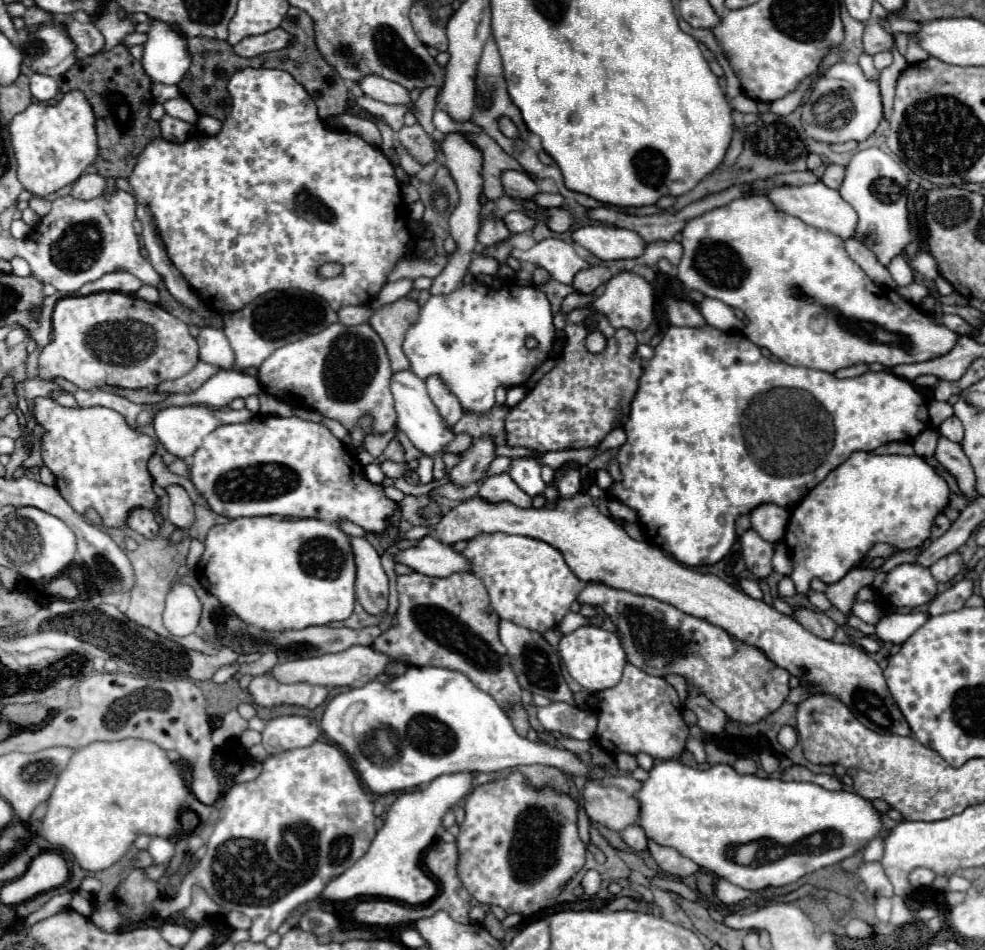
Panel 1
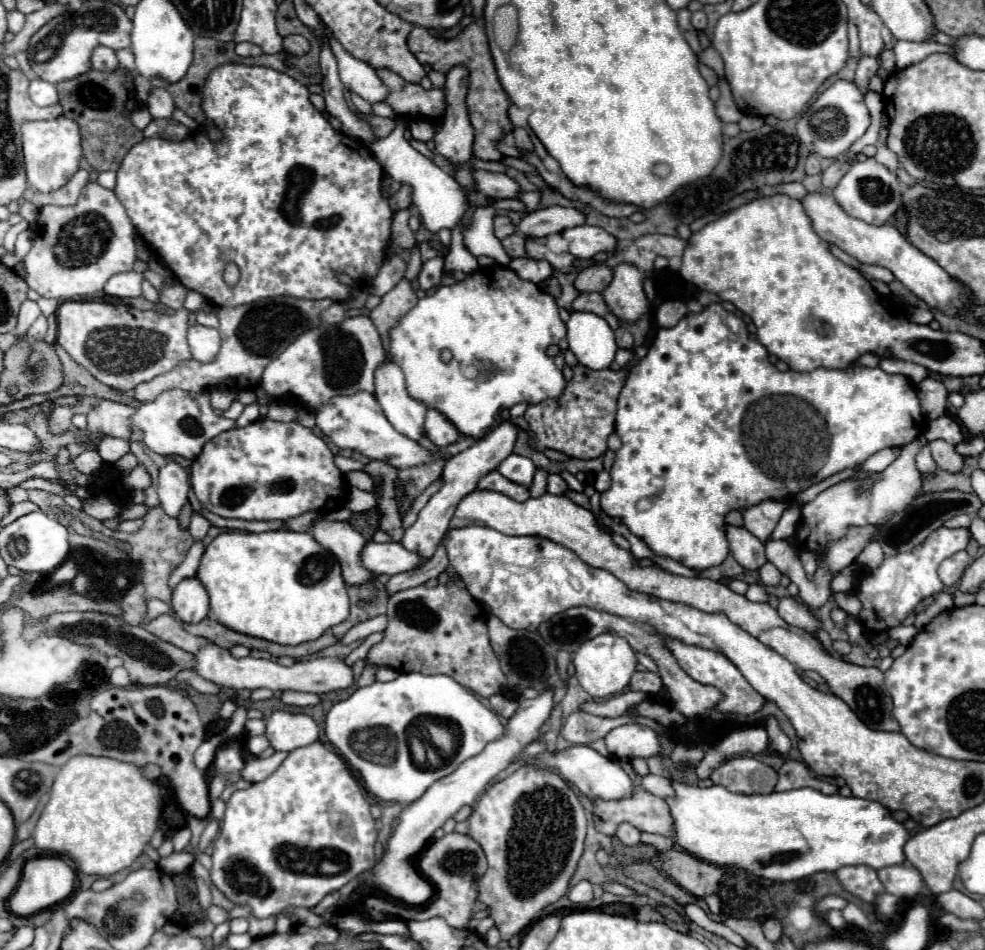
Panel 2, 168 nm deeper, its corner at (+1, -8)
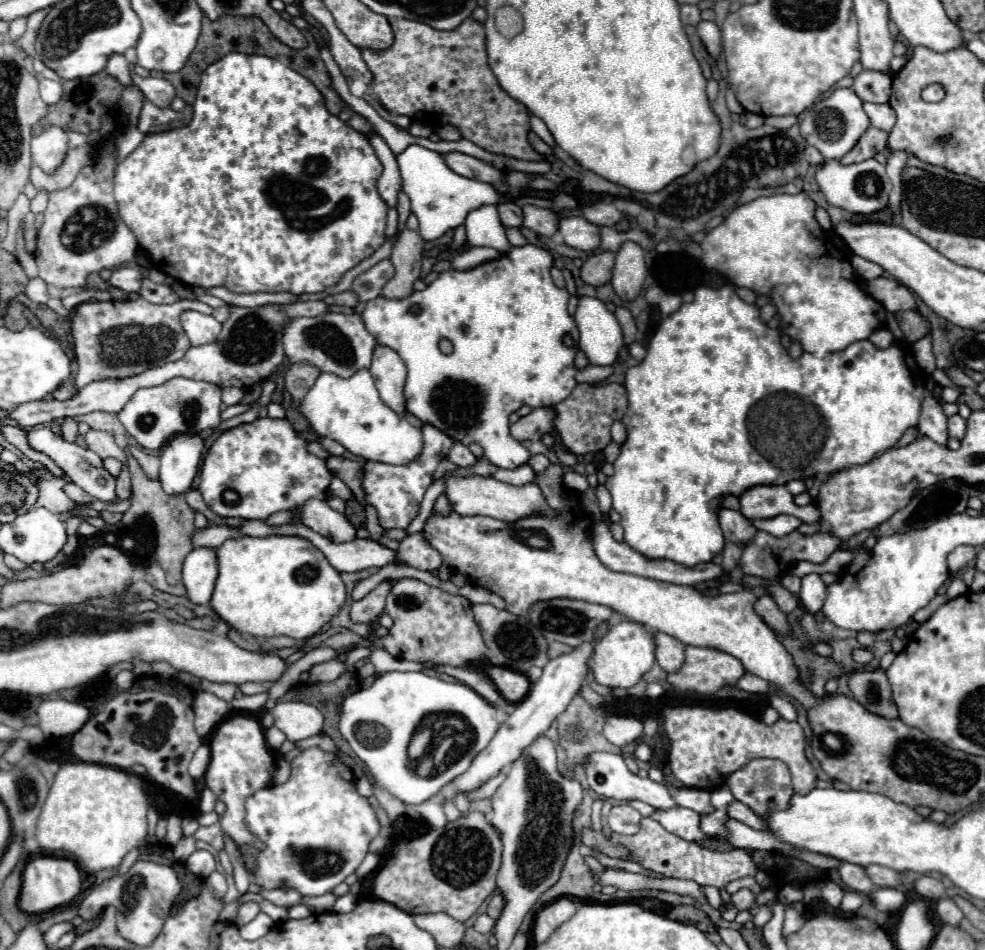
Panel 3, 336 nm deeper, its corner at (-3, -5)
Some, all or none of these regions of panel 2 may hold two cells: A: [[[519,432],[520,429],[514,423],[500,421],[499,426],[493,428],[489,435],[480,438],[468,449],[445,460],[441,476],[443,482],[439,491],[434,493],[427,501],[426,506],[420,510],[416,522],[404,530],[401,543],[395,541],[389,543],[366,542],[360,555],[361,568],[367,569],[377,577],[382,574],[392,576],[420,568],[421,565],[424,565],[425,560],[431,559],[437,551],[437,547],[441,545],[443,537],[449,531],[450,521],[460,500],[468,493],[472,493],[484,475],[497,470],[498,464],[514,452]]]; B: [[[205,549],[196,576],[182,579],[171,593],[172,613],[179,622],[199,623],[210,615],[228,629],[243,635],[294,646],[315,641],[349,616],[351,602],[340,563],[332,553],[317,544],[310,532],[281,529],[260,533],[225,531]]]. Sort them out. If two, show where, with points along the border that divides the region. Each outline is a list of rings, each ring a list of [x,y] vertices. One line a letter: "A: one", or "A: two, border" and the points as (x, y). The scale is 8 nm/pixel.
A: two, border (400, 544), (411, 552), (417, 552), (425, 559)
B: two, border (194, 576), (207, 592), (208, 612), (210, 614)

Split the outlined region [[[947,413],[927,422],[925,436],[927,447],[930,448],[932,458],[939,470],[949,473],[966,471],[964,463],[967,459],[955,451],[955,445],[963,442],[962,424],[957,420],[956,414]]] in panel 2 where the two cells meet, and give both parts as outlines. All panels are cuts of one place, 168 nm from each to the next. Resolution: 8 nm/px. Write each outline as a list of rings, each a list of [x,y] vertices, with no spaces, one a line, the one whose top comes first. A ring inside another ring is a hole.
[[[947,413],[927,422],[927,428],[925,430],[925,436],[927,442],[935,441],[935,439],[941,439],[948,442],[949,445],[958,445],[963,442],[964,435],[961,428],[962,424],[957,420],[956,414]]]
[[[935,439],[935,441],[927,442],[927,447],[930,448],[932,458],[939,470],[949,473],[966,471],[964,463],[967,463],[967,459],[955,451],[955,446],[941,439]]]

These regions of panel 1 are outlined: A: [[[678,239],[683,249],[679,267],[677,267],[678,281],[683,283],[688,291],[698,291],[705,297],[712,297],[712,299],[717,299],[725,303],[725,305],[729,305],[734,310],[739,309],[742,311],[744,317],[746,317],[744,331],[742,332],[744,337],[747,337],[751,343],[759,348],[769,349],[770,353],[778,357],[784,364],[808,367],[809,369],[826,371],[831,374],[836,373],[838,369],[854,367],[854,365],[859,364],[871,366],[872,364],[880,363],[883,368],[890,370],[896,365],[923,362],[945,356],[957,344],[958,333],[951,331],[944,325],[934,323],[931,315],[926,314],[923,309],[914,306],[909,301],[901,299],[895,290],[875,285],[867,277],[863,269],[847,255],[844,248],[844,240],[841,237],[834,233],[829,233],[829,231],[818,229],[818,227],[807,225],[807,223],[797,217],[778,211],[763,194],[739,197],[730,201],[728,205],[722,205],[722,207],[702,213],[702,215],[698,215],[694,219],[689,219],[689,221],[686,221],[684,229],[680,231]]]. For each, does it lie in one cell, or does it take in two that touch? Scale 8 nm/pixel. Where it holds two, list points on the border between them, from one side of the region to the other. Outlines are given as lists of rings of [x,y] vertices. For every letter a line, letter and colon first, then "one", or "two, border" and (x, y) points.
A: one

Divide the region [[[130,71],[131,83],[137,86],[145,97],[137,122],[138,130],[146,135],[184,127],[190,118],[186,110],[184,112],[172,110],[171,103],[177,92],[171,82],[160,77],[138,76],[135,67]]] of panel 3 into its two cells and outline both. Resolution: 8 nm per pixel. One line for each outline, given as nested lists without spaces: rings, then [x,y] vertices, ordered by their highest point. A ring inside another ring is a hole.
[[[132,67],[130,71],[131,83],[143,92],[145,101],[154,104],[158,108],[171,107],[174,97],[177,96],[176,89],[172,86],[171,82],[160,77],[151,76],[143,78],[138,76],[135,73],[135,67]]]
[[[144,101],[137,128],[146,135],[184,127],[188,120],[190,118],[188,118],[186,110],[183,112],[172,110],[171,107],[158,108],[154,104]]]

